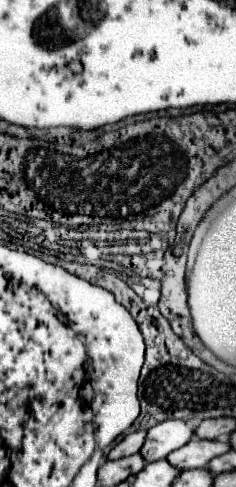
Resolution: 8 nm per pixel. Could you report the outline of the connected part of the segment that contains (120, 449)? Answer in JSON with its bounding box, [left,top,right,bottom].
[108,430,146,460]

